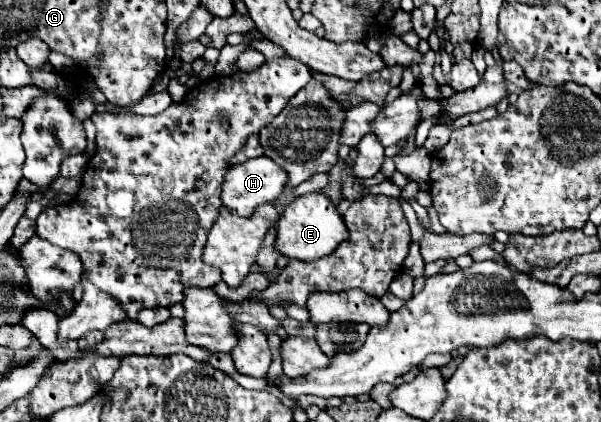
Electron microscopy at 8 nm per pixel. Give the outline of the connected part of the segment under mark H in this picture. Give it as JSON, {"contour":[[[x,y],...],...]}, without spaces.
{"contour":[[[265,156],[251,158],[251,160],[247,160],[247,162],[233,164],[233,166],[227,170],[227,176],[225,176],[223,186],[221,186],[221,202],[223,202],[223,206],[225,206],[231,214],[249,216],[249,214],[255,210],[255,206],[277,200],[279,194],[281,194],[283,188],[285,188],[285,182],[287,182],[287,174],[285,174],[283,168],[275,166],[275,162],[271,162],[271,160],[265,158]]]}

